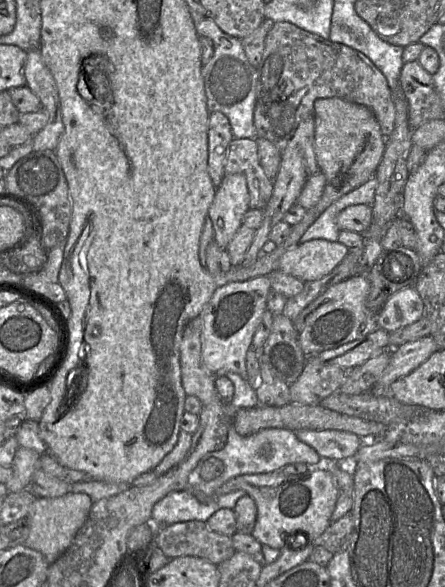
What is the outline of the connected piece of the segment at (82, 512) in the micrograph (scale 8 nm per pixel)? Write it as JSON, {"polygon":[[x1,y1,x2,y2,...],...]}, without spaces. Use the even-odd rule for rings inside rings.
{"polygon":[[68,493,58,498,37,498,26,517,29,534,23,545,40,552,49,565,53,564,70,547,87,520,92,504,92,499,84,493]]}

